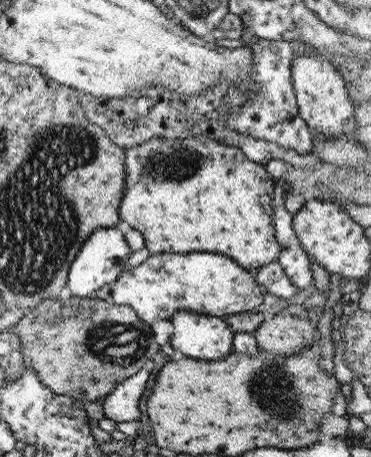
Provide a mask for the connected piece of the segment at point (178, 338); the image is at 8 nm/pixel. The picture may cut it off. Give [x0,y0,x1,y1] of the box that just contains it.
[168,310,234,361]

